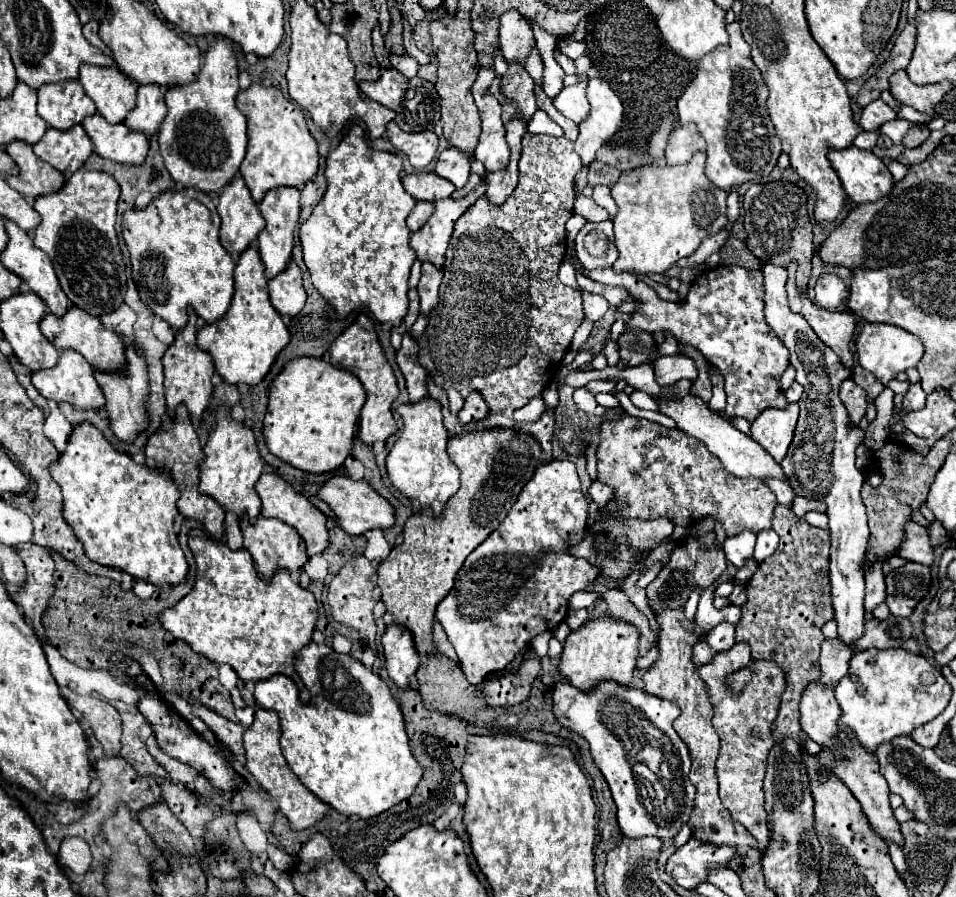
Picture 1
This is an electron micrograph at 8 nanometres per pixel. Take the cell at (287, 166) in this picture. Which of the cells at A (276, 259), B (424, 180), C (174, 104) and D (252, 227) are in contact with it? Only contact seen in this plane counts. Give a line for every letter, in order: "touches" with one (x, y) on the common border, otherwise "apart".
A: touches (276, 187)
B: apart
C: touches (246, 130)
D: touches (248, 188)

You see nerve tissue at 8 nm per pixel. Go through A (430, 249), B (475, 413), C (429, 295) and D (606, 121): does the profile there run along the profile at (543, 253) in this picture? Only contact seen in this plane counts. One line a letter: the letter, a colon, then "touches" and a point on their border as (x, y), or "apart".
A: touches (454, 227)
B: touches (480, 396)
C: touches (438, 292)
D: touches (577, 155)

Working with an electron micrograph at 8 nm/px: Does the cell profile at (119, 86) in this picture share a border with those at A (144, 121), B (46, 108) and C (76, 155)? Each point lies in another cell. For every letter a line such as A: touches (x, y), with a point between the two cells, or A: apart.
A: touches (134, 105)
B: touches (87, 95)
C: apart

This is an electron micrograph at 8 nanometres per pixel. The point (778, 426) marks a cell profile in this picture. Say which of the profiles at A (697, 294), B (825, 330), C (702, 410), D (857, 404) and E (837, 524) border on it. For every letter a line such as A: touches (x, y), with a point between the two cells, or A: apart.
A: touches (770, 406)
B: apart
C: touches (764, 449)
D: apart
E: touches (793, 432)

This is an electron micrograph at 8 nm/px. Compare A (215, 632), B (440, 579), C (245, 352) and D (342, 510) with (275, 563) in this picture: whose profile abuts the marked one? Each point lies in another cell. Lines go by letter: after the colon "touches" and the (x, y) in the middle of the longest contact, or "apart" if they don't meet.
A: touches (258, 573)
B: apart
C: apart
D: apart

